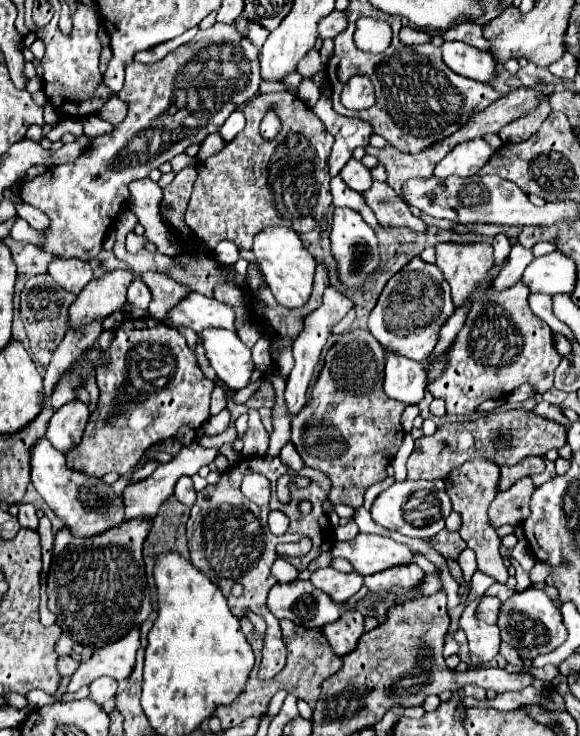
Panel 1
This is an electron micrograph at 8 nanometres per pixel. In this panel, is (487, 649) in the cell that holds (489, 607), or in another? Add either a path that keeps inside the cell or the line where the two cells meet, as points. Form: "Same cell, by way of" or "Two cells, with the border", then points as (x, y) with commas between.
Two cells, with the border (481, 598), (480, 604), (478, 605), (476, 611), (478, 619), (485, 621), (487, 624), (490, 625), (497, 625)

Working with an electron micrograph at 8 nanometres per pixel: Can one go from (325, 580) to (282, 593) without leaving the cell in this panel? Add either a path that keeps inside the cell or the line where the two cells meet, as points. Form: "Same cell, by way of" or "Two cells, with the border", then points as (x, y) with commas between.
Two cells, with the border (310, 581), (315, 588), (326, 592), (326, 595), (329, 595), (330, 599), (334, 600), (334, 603), (342, 606)

